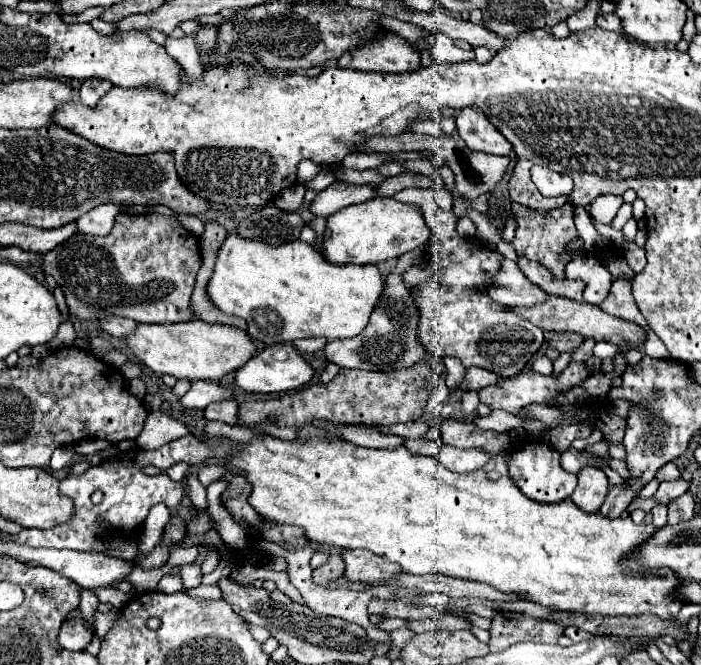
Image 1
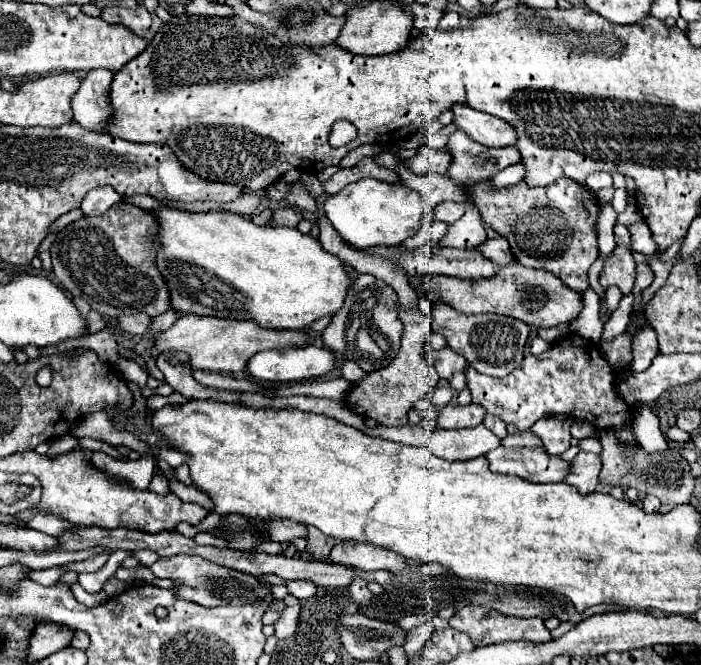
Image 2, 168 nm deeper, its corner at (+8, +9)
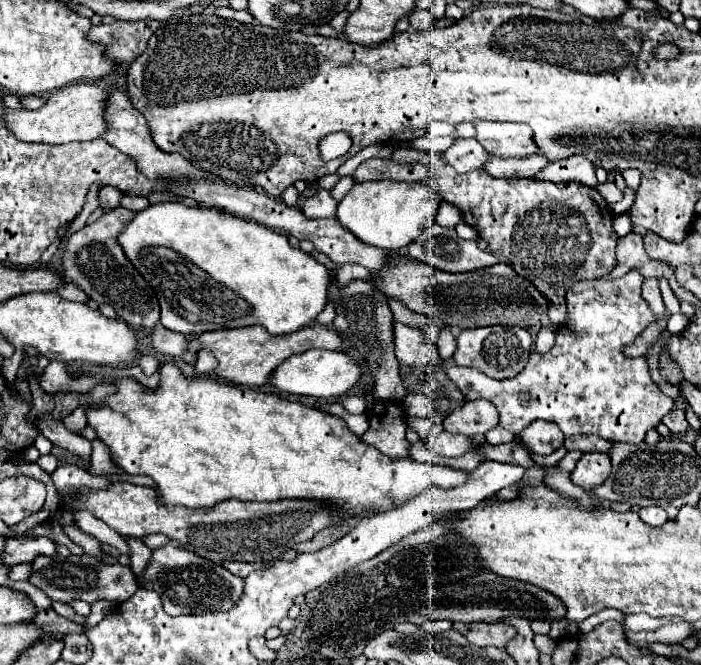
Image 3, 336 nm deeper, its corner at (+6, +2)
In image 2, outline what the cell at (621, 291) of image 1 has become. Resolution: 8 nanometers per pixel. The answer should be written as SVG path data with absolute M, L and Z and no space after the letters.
M616 246L610 258L604 264L604 270L600 272L600 286L618 286L624 294L628 294L634 288L636 278L636 262L632 258L632 252L628 246Z

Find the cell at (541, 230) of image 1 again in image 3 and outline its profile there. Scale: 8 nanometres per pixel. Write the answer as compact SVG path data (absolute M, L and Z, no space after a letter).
M398 147L392 153L392 161L400 165L428 165L430 177L424 181L426 187L436 191L436 195L452 205L456 205L462 213L462 221L474 227L480 237L488 243L494 253L500 253L508 259L512 269L532 281L542 295L546 295L552 303L550 321L564 323L566 321L566 291L572 283L584 279L598 279L610 273L616 265L616 241L618 235L612 229L612 213L608 203L602 195L586 185L580 183L550 183L550 181L536 181L536 179L492 179L482 169L470 173L456 173L450 165L442 161L442 153L422 153L410 147Z

